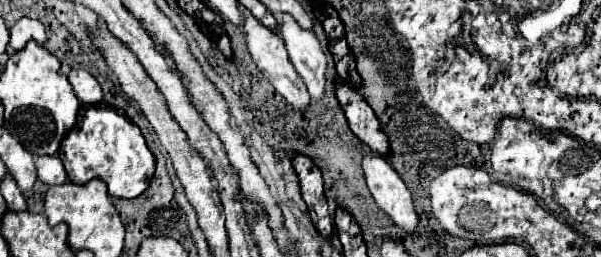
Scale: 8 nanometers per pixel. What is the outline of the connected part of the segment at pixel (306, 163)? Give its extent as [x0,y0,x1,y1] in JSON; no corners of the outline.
[293,154,333,238]

